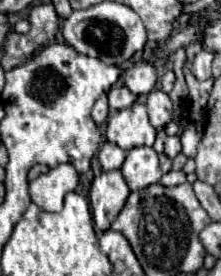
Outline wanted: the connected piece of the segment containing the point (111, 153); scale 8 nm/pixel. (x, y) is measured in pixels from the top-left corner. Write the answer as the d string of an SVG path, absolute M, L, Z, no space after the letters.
M105 142L99 150L99 162L103 166L103 170L117 170L121 168L123 160L125 160L127 152L121 150L119 146L115 146L113 142Z

